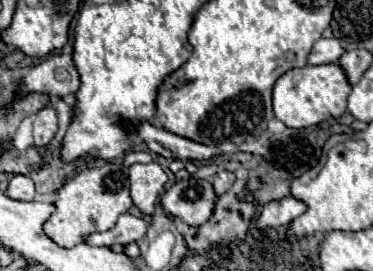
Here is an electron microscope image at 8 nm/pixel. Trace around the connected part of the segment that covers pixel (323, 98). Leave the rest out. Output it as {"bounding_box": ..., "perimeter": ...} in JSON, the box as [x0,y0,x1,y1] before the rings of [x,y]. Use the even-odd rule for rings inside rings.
{"bounding_box":[273,63,351,127],"perimeter":[[[339,63],[329,65],[305,65],[301,69],[291,69],[283,73],[273,89],[273,111],[279,121],[287,127],[309,127],[317,125],[329,117],[341,117],[347,111],[347,95],[351,93],[351,85],[347,73]]]}

